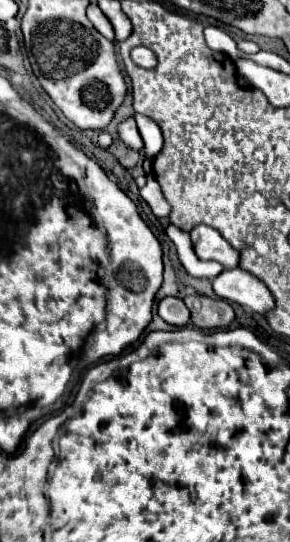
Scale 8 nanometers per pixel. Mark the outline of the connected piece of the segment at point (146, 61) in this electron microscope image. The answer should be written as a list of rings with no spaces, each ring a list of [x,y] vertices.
[[[139,46],[139,66],[145,69],[154,68],[157,65],[155,54],[144,46]]]

